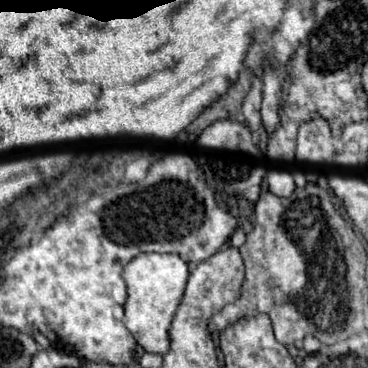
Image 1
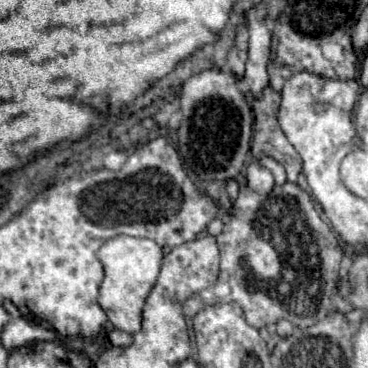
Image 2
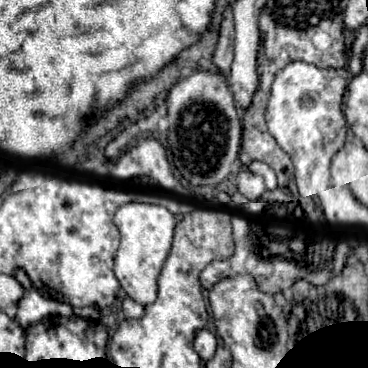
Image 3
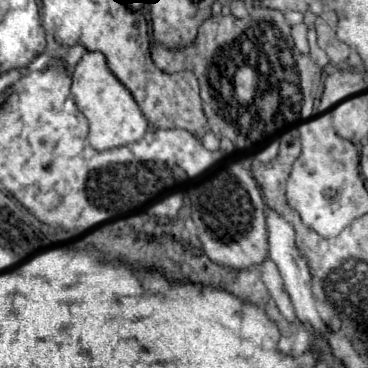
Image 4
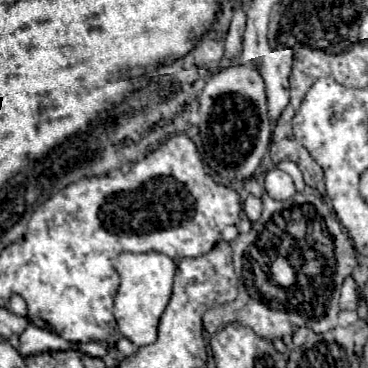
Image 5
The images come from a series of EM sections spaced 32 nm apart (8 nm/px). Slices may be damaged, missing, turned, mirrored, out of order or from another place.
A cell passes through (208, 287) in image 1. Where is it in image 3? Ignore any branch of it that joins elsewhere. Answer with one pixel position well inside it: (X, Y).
(159, 351)

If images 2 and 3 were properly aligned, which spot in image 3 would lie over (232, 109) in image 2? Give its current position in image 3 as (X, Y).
(218, 119)

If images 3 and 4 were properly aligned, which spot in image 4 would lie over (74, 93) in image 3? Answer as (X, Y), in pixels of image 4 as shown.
(116, 287)

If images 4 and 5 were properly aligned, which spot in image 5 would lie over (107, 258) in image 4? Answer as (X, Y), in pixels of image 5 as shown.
(102, 123)

